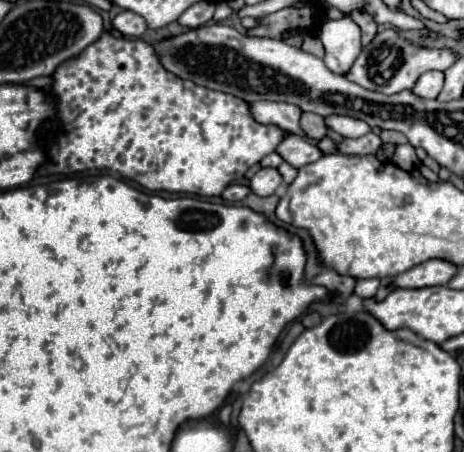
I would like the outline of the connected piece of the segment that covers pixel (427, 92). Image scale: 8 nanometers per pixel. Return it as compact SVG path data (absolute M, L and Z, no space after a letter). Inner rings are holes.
M426 71L414 85L414 93L422 99L436 99L444 85L444 73L442 71Z

